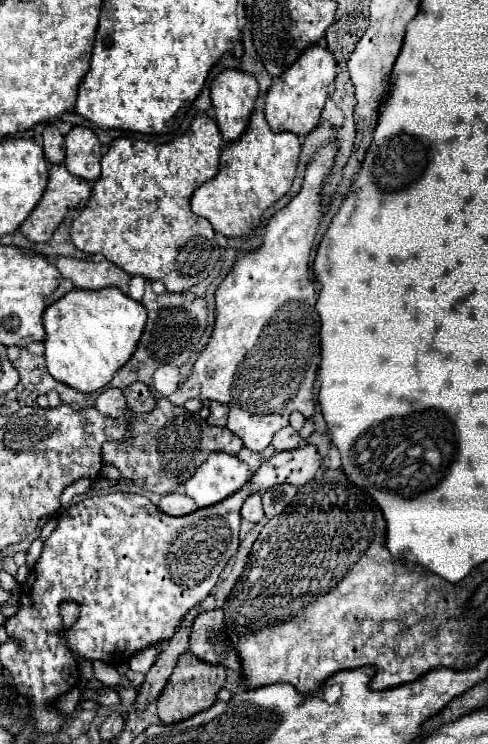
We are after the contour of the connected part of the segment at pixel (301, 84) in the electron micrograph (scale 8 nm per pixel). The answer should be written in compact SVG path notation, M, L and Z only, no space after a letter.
M313 45L311 49L307 49L307 53L303 53L303 57L299 57L299 61L291 65L287 73L283 73L283 77L277 77L271 89L267 91L265 119L269 127L275 133L281 131L289 131L295 135L311 133L319 123L319 115L329 95L327 89L335 81L335 75L337 75L337 61L331 57L331 51L327 47Z

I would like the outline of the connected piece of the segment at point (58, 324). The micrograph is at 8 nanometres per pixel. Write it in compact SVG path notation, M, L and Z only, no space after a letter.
M105 287L101 291L83 291L73 289L59 301L47 307L43 315L47 339L45 339L45 361L47 369L53 379L81 391L81 393L95 393L109 385L115 371L121 369L137 349L137 343L145 331L147 311L139 301L133 301L123 291L115 287Z

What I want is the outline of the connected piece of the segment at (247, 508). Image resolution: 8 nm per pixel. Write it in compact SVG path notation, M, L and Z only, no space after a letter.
M253 493L245 499L243 507L241 507L241 517L253 523L259 523L263 519L263 507L261 507L261 495Z

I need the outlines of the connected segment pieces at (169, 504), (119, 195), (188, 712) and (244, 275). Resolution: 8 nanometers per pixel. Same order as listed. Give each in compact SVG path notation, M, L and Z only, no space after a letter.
M169 493L169 495L161 497L159 509L171 517L183 517L183 515L195 513L197 505L195 505L195 501L191 501L191 497L183 495L183 493Z
M205 113L197 115L191 123L191 129L167 143L153 145L147 141L133 141L121 137L111 143L109 151L101 159L101 177L95 181L93 193L83 207L81 215L73 219L71 241L85 255L101 253L107 261L119 265L129 275L141 275L149 281L163 281L167 291L183 293L193 285L207 279L219 261L219 245L215 241L215 231L211 223L203 217L197 217L189 203L193 191L205 181L213 179L219 173L219 153L223 147L223 137L215 121Z
M183 653L179 657L179 665L173 669L163 693L157 699L157 711L165 725L179 723L183 719L189 719L191 715L197 715L199 711L205 711L217 701L217 693L225 685L225 667L223 665L211 665L207 661L197 659L193 653Z
M327 141L319 147L319 151L313 155L313 159L309 161L307 165L307 171L305 171L305 181L303 181L303 187L299 191L297 197L291 199L291 203L279 211L275 217L269 219L267 227L265 227L265 237L263 237L263 245L255 251L255 253L239 253L237 257L237 263L233 267L233 271L225 277L225 281L219 285L217 293L215 293L215 305L217 305L217 321L215 321L215 329L213 329L213 335L205 347L205 351L197 357L195 365L193 365L193 371L189 375L189 379L173 393L169 395L167 399L173 403L173 405L185 405L185 401L193 399L193 397L199 397L201 401L219 401L223 405L229 407L229 431L233 431L235 435L241 437L243 445L251 451L263 451L273 435L287 427L289 425L289 415L291 411L301 411L307 419L313 417L315 413L315 401L313 401L313 385L315 385L315 375L317 375L317 369L319 369L319 363L321 363L321 341L319 341L319 313L315 311L315 303L317 303L317 285L315 285L315 279L313 279L313 273L309 271L309 253L311 253L311 247L313 247L313 239L315 239L315 233L317 233L317 227L323 219L323 185L327 181L327 177L331 175L333 171L333 165L335 165L335 157L337 157L337 141Z

